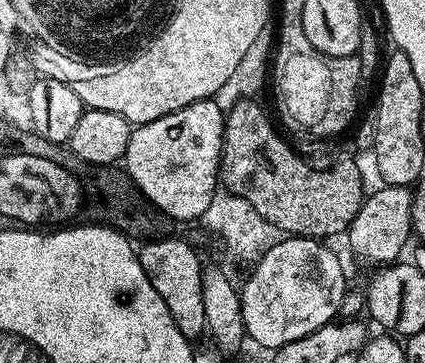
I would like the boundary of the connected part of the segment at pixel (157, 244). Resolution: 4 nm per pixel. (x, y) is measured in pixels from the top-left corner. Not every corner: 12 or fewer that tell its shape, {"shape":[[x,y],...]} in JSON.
{"shape":[[180,238],[148,240],[139,261],[188,340],[206,333],[204,265]]}

